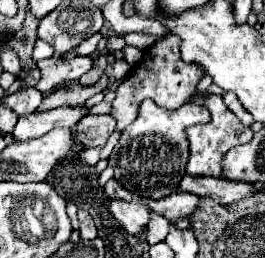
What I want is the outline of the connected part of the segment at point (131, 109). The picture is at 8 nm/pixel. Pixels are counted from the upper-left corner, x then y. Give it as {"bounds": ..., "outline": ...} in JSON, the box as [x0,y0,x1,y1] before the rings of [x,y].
{"bounds":[111,34,205,132],"outline":[[[167,34],[163,40],[155,42],[151,48],[145,50],[143,60],[137,62],[131,68],[129,76],[119,84],[117,96],[115,96],[113,108],[111,108],[111,116],[117,120],[115,130],[121,132],[127,124],[131,124],[137,118],[139,102],[145,98],[151,98],[157,106],[163,106],[169,110],[183,106],[197,92],[197,84],[203,76],[205,76],[203,66],[183,62],[183,58],[179,54],[179,38],[175,38],[175,34]]]}

